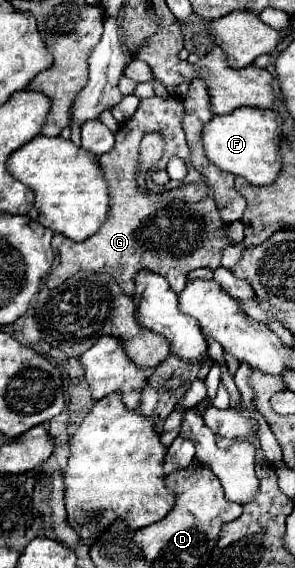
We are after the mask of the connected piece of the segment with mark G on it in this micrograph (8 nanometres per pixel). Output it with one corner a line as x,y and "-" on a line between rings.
145,98
141,100
135,114
119,128
115,134
113,150
105,152
99,162
107,170
107,180
111,182
111,218
97,234
79,244
61,244
59,246
59,264
49,274
47,286
55,288
63,284
69,276
79,270
107,272
117,278
125,294
135,292
135,278
139,272
147,270
163,276
171,290
179,294
185,288
187,274
195,268
219,268
223,248
231,246
227,238
227,222
219,216
217,210
199,208
199,204
185,204
179,200
159,200
149,194
143,194
139,188
139,144
143,134
159,130
165,134
165,140
183,140
183,100
169,98

